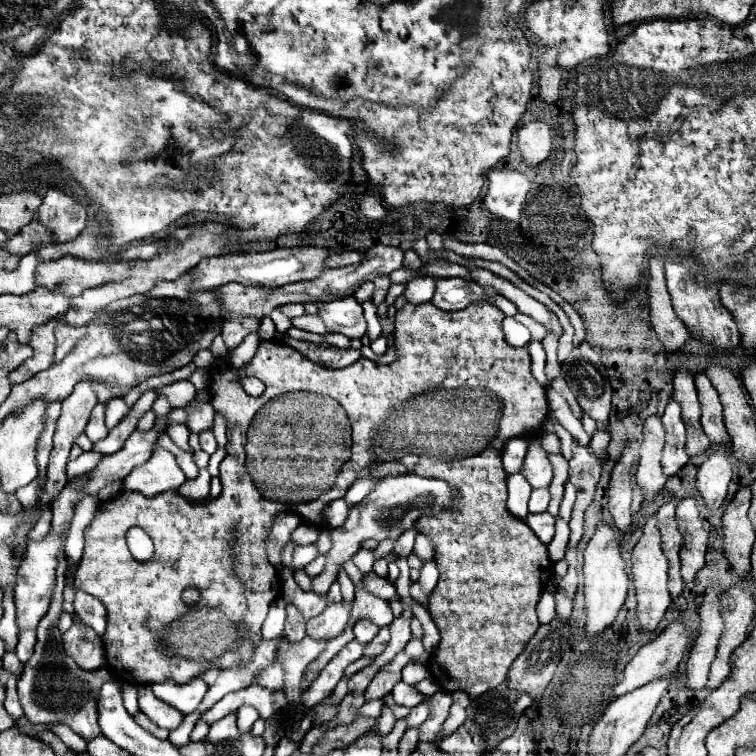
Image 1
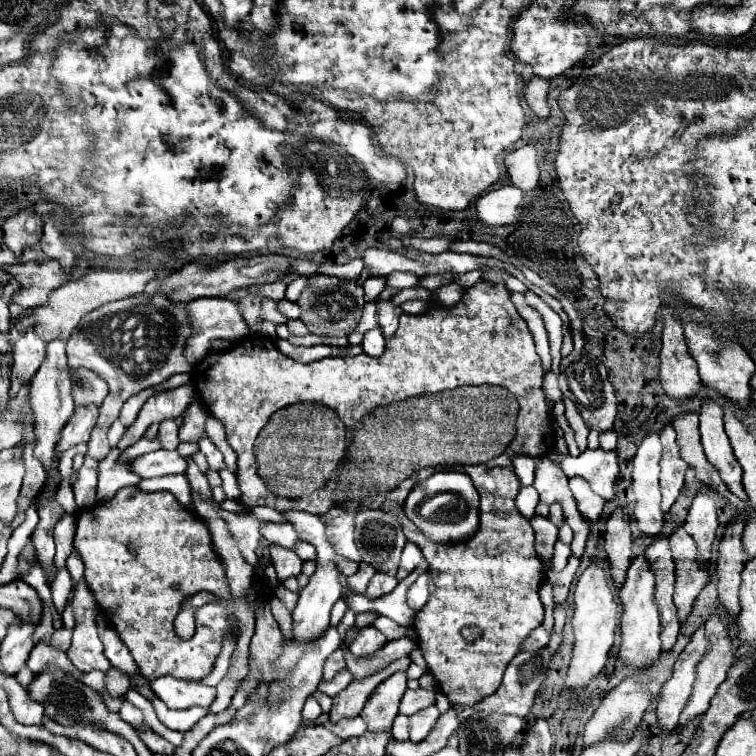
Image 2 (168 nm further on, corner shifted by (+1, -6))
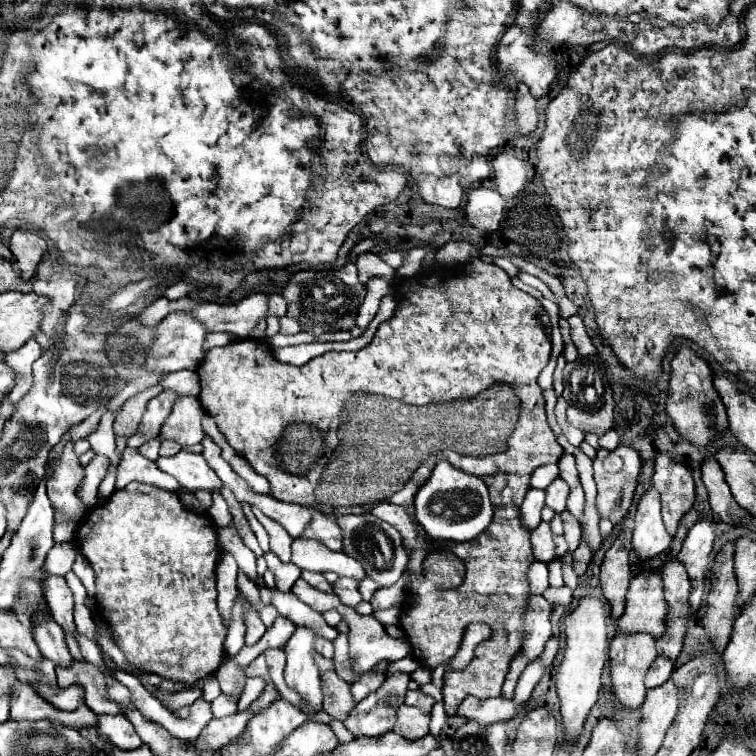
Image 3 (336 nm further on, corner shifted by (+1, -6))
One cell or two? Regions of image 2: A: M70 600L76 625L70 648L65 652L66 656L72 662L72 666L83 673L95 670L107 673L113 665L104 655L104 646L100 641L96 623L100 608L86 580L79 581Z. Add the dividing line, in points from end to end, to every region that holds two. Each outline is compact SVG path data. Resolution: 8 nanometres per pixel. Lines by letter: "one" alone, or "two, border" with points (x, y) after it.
A: one

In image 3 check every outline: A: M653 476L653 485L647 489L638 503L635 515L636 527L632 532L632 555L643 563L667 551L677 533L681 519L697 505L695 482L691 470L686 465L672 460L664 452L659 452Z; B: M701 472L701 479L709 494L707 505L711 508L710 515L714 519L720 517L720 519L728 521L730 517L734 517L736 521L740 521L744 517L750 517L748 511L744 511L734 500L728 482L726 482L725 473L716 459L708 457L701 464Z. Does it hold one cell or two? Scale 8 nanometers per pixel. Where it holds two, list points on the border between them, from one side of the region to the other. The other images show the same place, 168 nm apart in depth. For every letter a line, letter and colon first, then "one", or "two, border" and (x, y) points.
A: two, border (652, 486), (658, 493), (660, 513), (665, 530), (672, 537)
B: one

